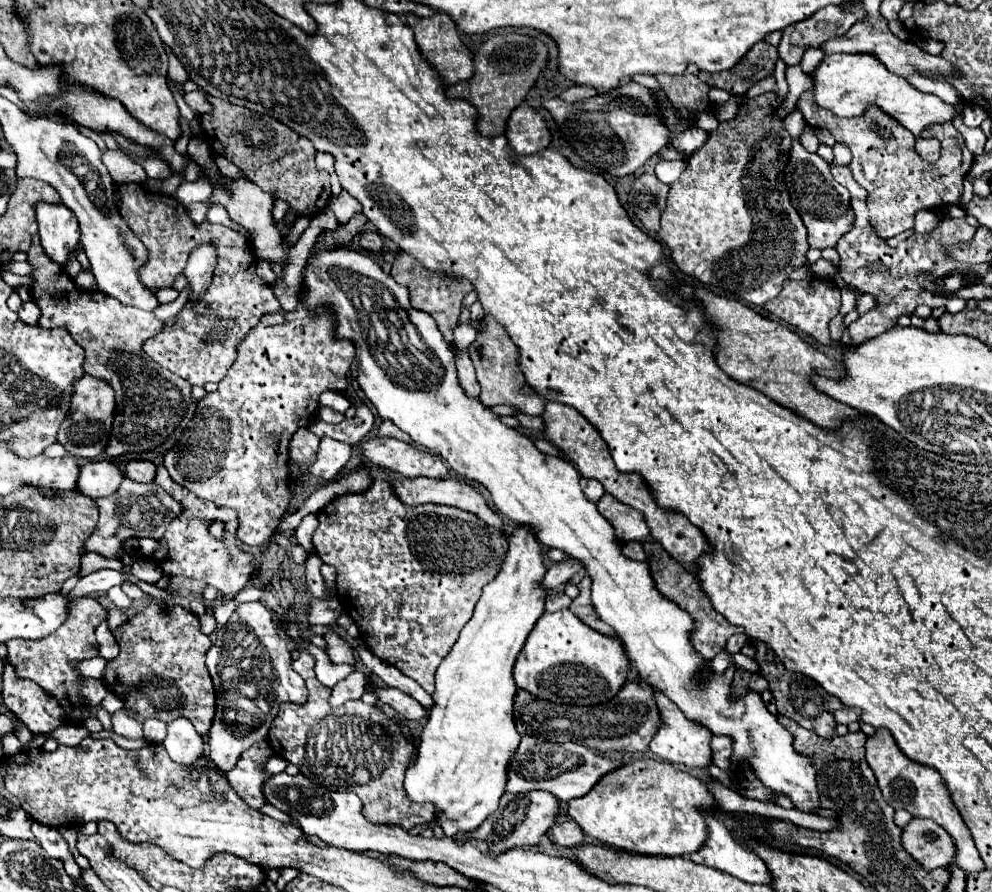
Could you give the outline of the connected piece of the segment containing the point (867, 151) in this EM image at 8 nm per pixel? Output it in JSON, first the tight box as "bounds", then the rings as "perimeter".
{"bounds":[797,90,973,238],"perimeter":[[[807,90],[801,94],[797,106],[811,128],[825,128],[835,136],[835,140],[849,146],[853,154],[849,170],[869,194],[867,204],[871,212],[871,224],[881,238],[893,238],[913,228],[917,210],[953,206],[961,200],[963,180],[973,166],[973,154],[967,150],[963,136],[953,124],[943,124],[943,128],[929,128],[923,132],[923,138],[937,138],[941,142],[941,158],[931,164],[921,160],[921,156],[915,152],[917,138],[881,108],[871,106],[861,116],[839,118],[813,102],[813,92]]]}

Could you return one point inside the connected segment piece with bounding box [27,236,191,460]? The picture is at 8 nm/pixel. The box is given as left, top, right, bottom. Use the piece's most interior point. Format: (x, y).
(148, 396)

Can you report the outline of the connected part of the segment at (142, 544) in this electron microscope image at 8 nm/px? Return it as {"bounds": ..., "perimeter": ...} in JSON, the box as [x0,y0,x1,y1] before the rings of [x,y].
{"bounds":[139,538,159,558],"perimeter":[[[141,538],[139,540],[139,550],[143,552],[145,558],[151,558],[159,550],[159,544],[153,538]]]}

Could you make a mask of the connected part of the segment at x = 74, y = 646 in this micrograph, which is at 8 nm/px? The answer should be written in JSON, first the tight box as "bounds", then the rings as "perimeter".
{"bounds":[5,598,107,722],"perimeter":[[[75,598],[73,604],[69,604],[67,614],[73,614],[71,620],[62,624],[55,634],[41,638],[41,640],[21,640],[21,638],[15,640],[13,638],[13,640],[7,640],[5,646],[7,646],[7,662],[15,668],[15,674],[19,678],[29,678],[37,682],[51,696],[55,696],[55,700],[61,704],[69,720],[79,722],[81,712],[85,708],[85,700],[79,692],[79,686],[81,686],[81,682],[77,682],[79,672],[71,666],[71,662],[99,656],[99,652],[95,652],[97,650],[95,630],[99,622],[106,620],[107,611],[96,599]]]}

